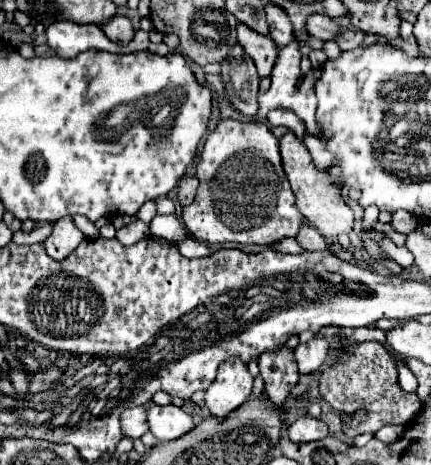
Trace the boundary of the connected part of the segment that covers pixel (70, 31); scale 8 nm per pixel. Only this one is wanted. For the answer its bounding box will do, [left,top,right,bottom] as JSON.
[47,21,149,57]

